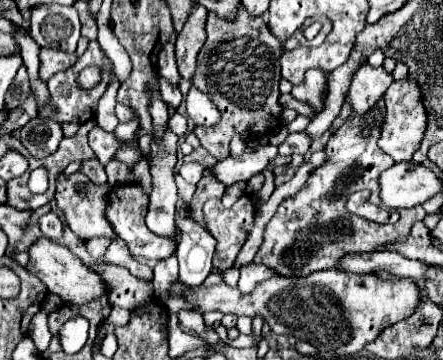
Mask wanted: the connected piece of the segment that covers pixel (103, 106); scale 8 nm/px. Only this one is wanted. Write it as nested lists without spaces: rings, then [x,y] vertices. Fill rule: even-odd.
[[[112,78],[112,84],[108,86],[106,94],[100,98],[98,104],[98,114],[96,114],[96,122],[100,128],[104,130],[114,130],[118,126],[118,118],[114,114],[114,106],[116,106],[116,92],[118,92],[118,80]]]

